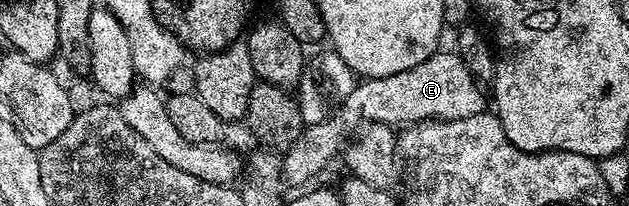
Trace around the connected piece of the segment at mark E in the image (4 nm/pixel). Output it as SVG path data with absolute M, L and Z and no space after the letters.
M443 53L429 56L429 60L417 64L417 68L409 68L409 72L393 72L393 76L369 78L356 84L342 99L343 107L339 114L332 113L321 124L306 127L297 144L282 155L286 185L306 187L310 178L317 177L334 158L338 159L348 145L351 129L358 124L359 118L364 118L367 124L406 128L416 122L452 122L484 113L488 109L489 98L479 87L482 86L480 79L471 73L458 53Z

